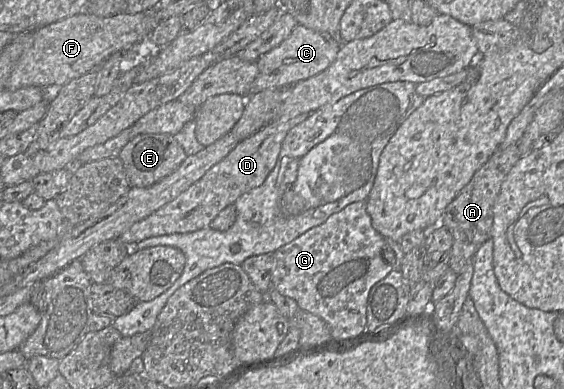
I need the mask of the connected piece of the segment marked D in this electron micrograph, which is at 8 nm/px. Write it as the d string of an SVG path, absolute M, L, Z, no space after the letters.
M300 114L289 119L271 121L241 141L224 159L211 167L202 178L187 190L148 217L133 224L118 239L128 246L133 246L147 238L175 233L190 233L209 227L211 221L224 208L234 204L241 195L260 186L265 181L276 165L287 133L308 116L309 114Z

